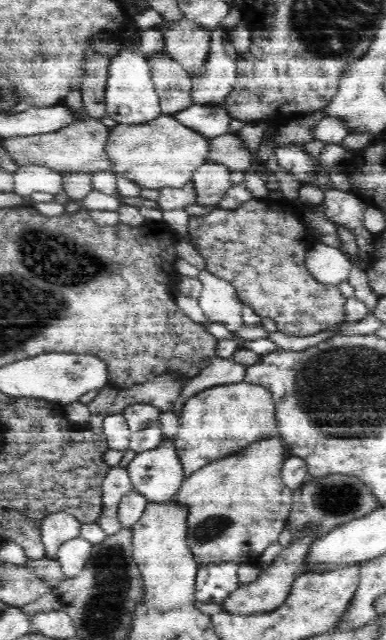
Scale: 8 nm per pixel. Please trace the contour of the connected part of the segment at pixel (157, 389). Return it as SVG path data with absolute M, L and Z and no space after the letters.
M172 376L156 377L152 381L144 382L143 385L134 385L127 389L119 389L116 400L107 408L106 414L116 414L116 412L123 412L123 410L130 405L136 403L148 403L162 412L168 411L172 408L172 403L178 398L181 388L188 382L188 378L179 377L179 380L174 380Z

